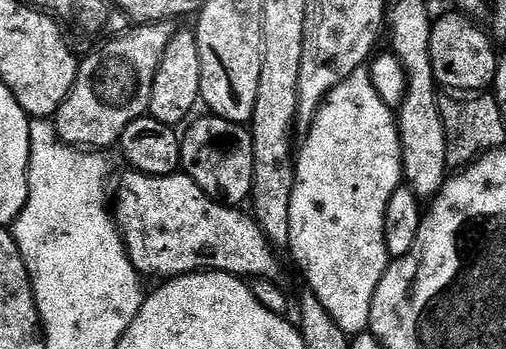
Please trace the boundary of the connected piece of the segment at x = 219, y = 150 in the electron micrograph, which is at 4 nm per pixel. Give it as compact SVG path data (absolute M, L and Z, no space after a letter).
M205 113L202 119L196 119L184 128L186 131L181 135L180 170L191 176L199 189L203 189L203 193L207 193L211 199L240 208L241 202L244 199L246 202L253 193L255 159L252 155L250 128L212 113Z

